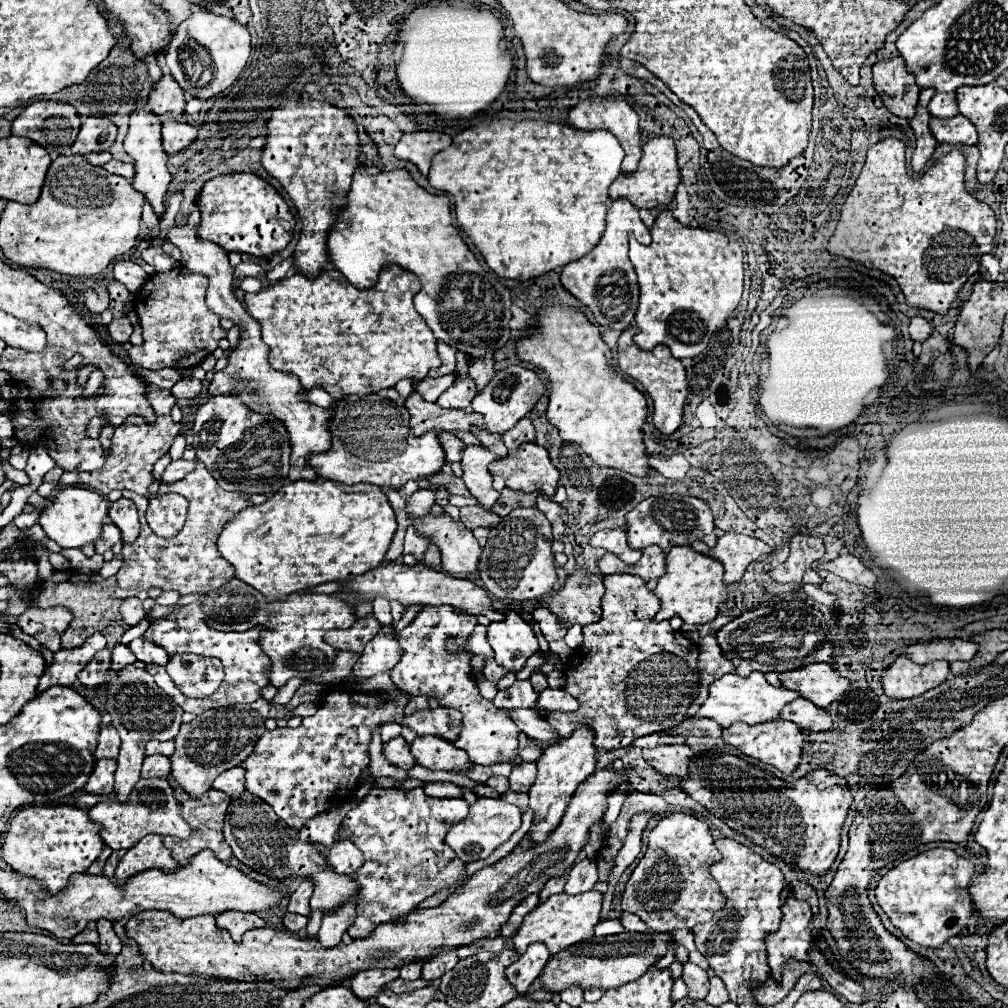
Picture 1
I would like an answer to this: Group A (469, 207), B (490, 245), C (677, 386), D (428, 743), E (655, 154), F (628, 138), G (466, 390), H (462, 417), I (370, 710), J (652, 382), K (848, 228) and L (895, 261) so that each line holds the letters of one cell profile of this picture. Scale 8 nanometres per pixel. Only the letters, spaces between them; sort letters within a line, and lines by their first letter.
A B
C J
D
E
F
G
H
I
K L

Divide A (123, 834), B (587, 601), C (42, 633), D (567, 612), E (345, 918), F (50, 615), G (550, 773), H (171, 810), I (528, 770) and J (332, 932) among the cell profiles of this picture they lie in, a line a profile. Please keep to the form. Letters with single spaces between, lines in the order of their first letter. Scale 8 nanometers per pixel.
A H
B D
C F
E J
G
I

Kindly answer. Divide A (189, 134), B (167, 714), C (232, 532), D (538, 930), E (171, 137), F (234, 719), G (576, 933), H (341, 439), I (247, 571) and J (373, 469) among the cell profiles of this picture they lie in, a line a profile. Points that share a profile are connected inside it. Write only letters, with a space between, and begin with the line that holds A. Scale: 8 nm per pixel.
A E
B
C I
D G
F
H J

